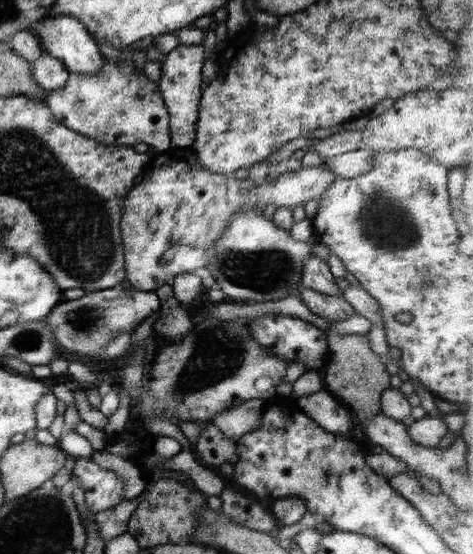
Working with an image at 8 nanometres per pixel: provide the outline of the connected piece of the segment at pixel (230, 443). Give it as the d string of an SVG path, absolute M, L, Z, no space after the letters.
M211 420L199 421L203 422L203 429L197 438L194 448L203 458L203 463L218 465L225 462L231 464L239 458L237 453L237 439L229 439L225 437L225 433L219 429Z

